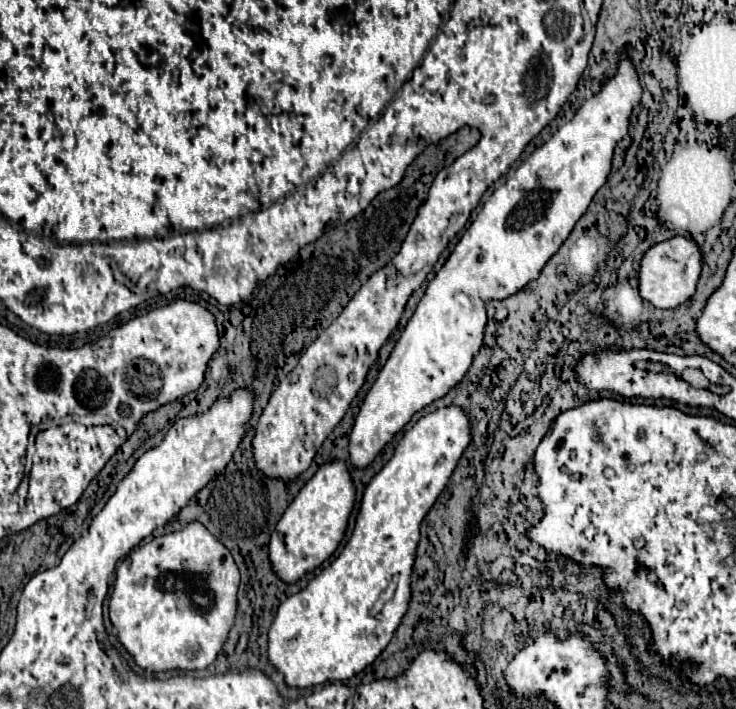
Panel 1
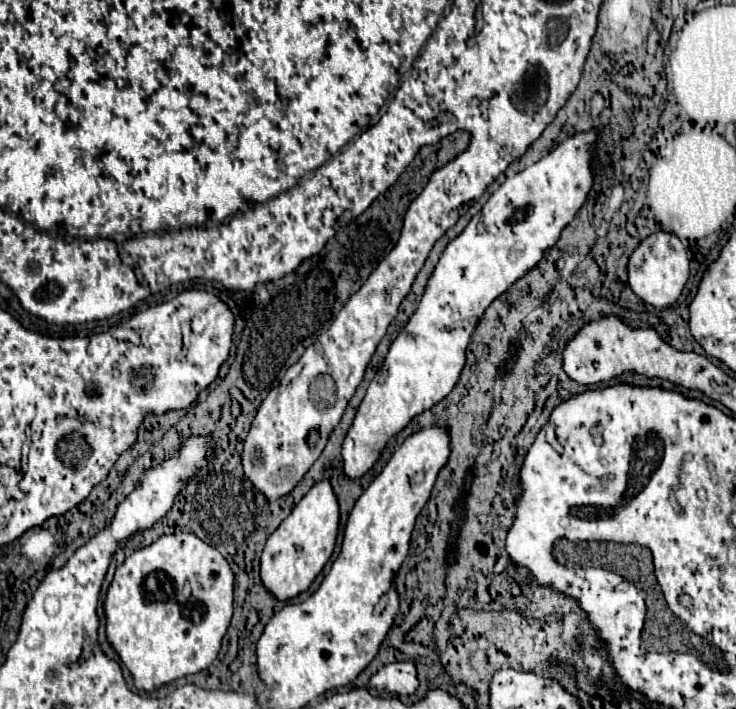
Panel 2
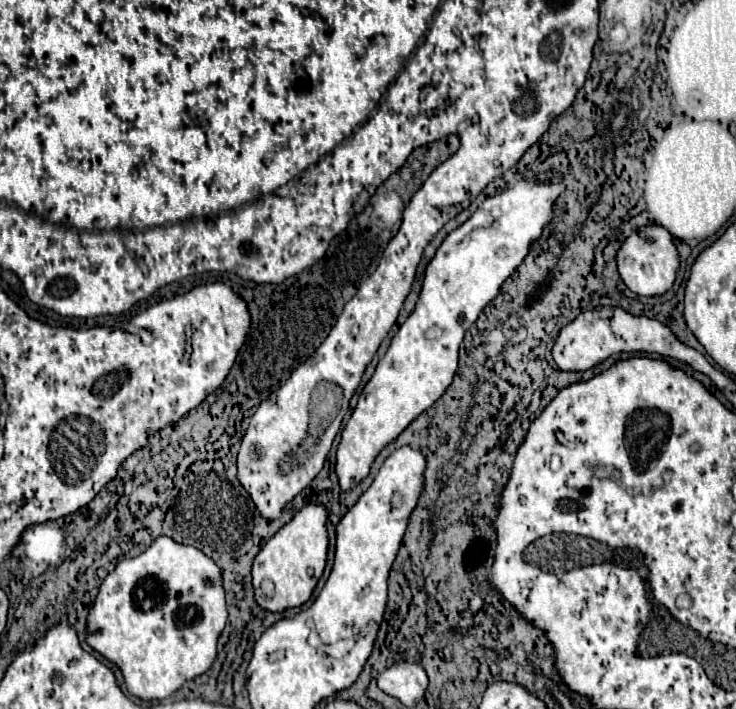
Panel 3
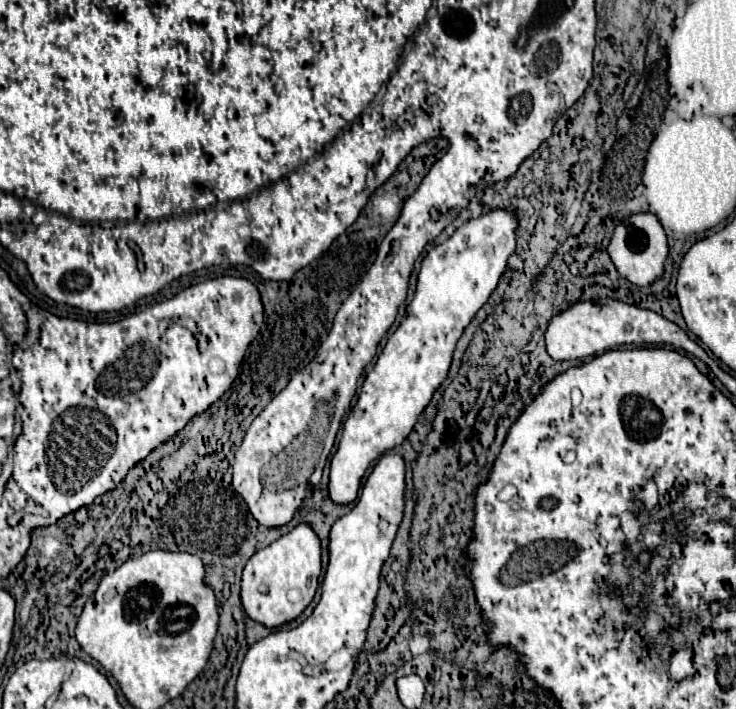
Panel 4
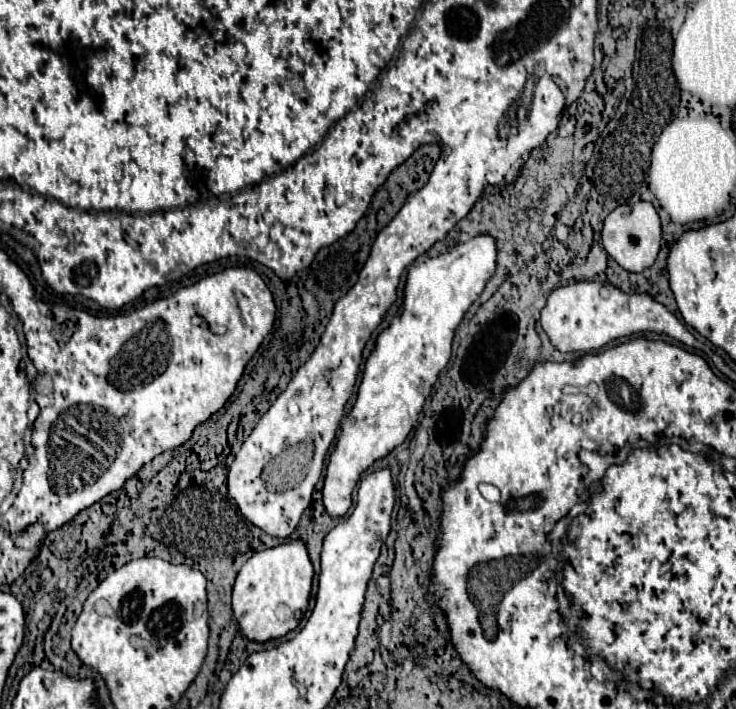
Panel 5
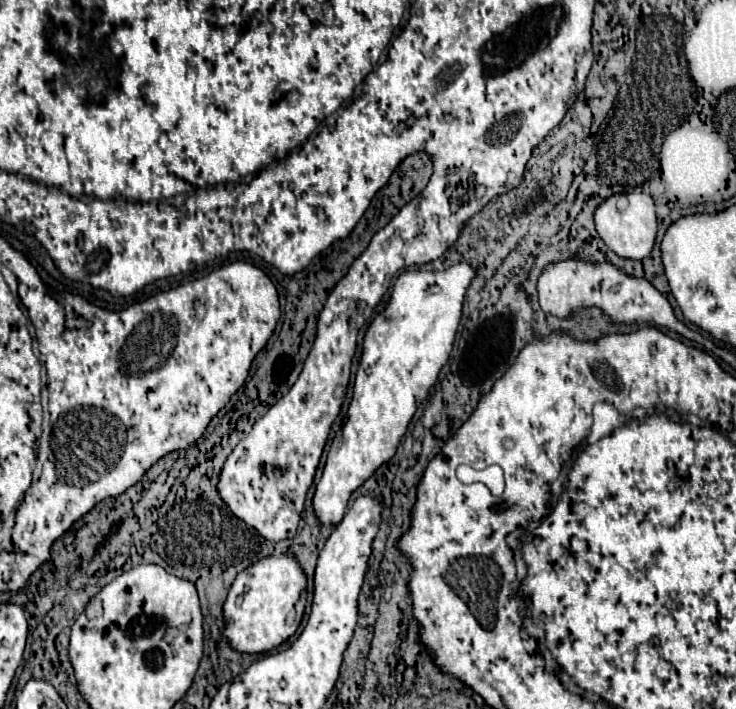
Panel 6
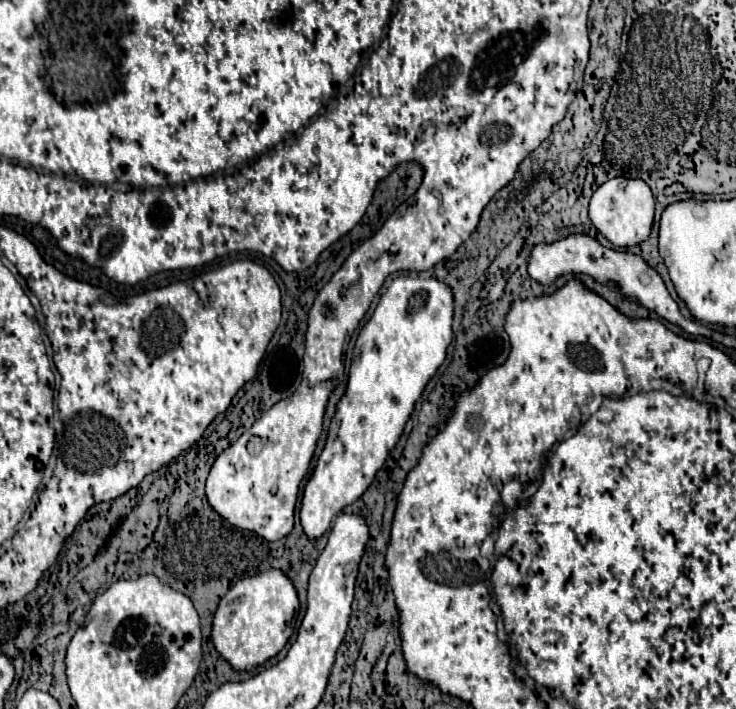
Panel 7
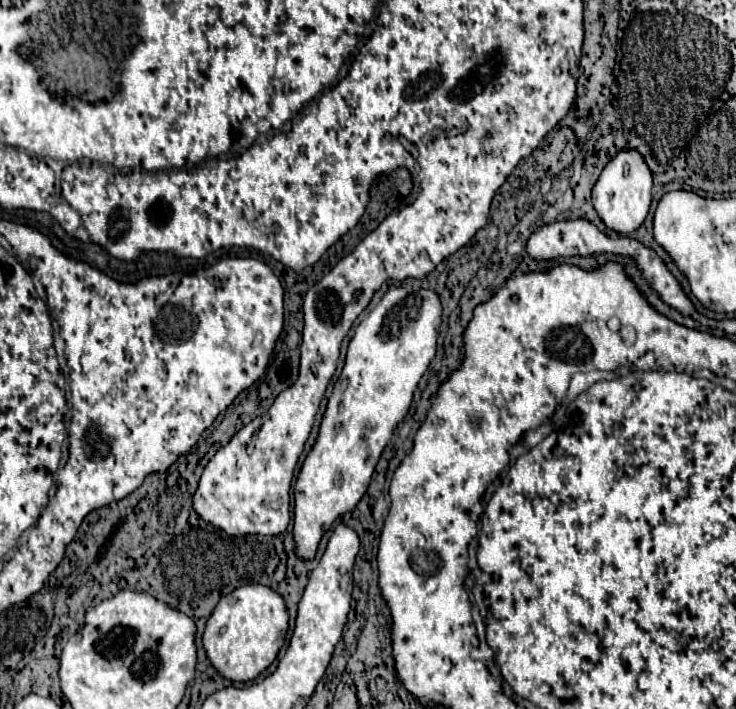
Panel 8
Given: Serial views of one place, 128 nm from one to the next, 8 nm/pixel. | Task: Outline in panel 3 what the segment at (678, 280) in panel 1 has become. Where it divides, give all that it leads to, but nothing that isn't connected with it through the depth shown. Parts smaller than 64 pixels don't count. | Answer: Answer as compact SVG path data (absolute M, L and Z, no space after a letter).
M648 224L638 230L634 230L620 246L616 254L618 272L624 280L624 284L638 296L658 296L664 294L676 278L678 270L678 250L672 242L672 236L668 238L668 230L660 228L658 224Z

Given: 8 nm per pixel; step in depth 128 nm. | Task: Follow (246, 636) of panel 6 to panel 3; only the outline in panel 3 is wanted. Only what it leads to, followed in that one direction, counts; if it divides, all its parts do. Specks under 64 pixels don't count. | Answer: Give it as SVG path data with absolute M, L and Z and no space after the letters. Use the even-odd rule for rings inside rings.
M308 504L294 518L280 528L256 554L252 564L252 586L254 586L254 600L260 608L268 612L284 612L290 608L298 608L310 600L322 572L326 566L326 552L328 552L328 532L326 532L326 508ZM262 580L274 582L274 596L264 600L258 594Z

